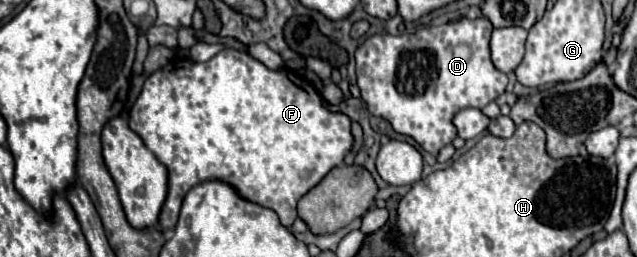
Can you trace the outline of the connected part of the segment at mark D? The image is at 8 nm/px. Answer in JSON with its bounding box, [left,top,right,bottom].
[355,18,507,156]

